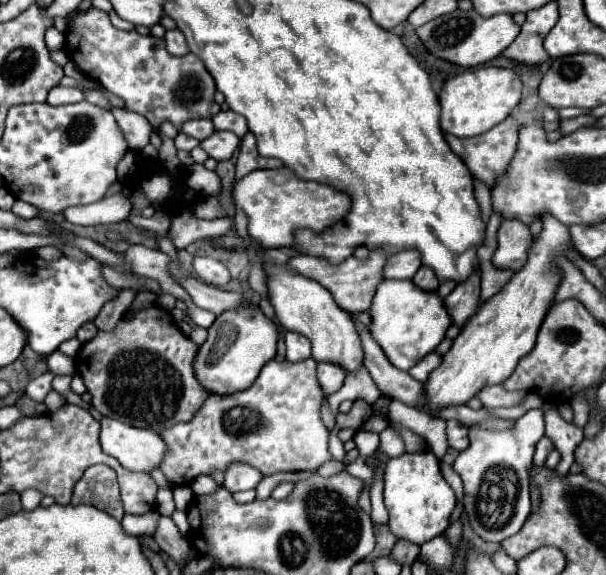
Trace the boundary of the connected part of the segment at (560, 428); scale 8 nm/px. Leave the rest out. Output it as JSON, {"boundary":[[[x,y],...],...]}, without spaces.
{"boundary":[[[549,410],[545,414],[545,434],[553,440],[555,448],[561,454],[561,462],[557,464],[557,468],[553,470],[557,476],[565,476],[571,468],[573,460],[573,452],[577,448],[577,444],[583,440],[585,428],[575,426],[573,422],[565,422],[557,410]]]}

